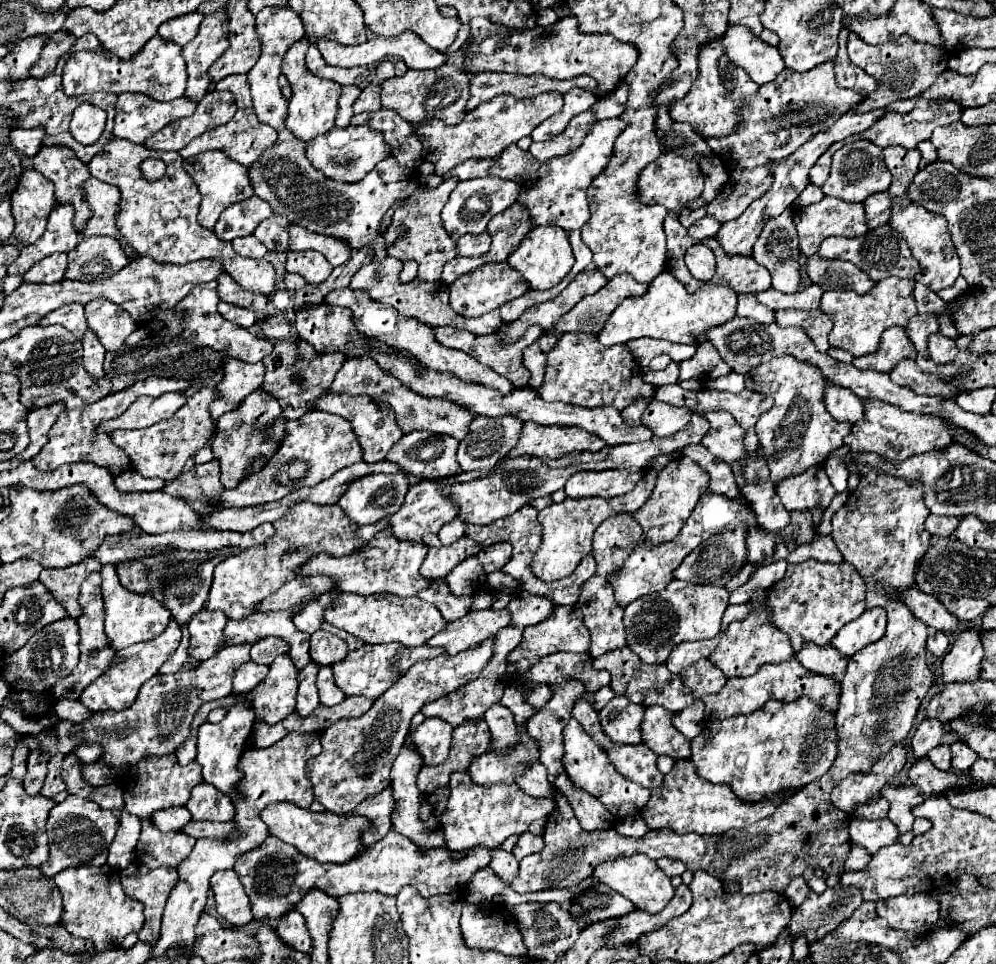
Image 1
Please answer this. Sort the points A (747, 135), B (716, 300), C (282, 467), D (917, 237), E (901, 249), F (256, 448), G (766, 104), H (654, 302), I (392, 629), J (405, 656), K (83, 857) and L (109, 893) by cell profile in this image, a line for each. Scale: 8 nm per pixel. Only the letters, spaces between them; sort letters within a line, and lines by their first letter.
A G
B H
C
D
E
F
I
J
K
L

